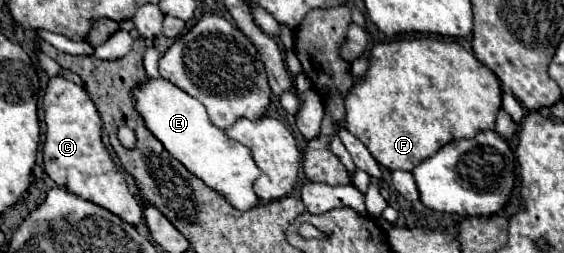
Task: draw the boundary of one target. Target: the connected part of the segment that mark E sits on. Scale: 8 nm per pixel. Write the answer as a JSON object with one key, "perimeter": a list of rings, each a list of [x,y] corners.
{"perimeter":[[[144,80],[140,86],[132,90],[132,98],[136,110],[144,118],[148,130],[164,144],[164,148],[180,160],[194,176],[198,176],[208,188],[222,194],[236,210],[250,210],[258,204],[258,196],[254,194],[254,180],[260,176],[260,170],[252,158],[252,152],[240,142],[228,138],[224,130],[216,128],[202,102],[174,86],[172,82]]]}

